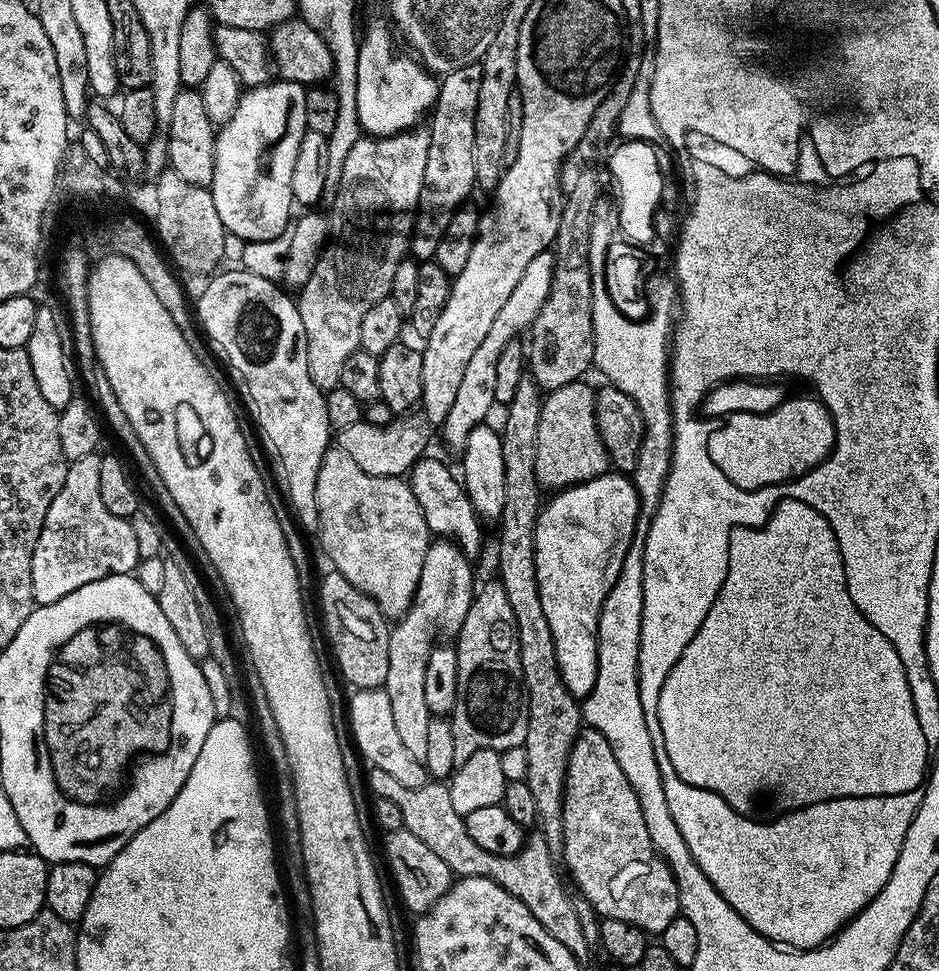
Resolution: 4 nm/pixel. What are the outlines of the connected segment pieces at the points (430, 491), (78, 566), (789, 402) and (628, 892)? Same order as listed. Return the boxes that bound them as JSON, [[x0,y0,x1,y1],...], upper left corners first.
[[410,454,482,554],[32,454,141,605],[707,396,836,489],[562,727,680,934]]

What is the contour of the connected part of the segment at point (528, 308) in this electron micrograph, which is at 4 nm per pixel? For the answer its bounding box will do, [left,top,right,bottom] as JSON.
[442,251,556,454]

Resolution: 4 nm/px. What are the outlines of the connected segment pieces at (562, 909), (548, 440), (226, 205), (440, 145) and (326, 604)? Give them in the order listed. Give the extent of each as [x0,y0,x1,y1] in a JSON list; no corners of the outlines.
[[403,782,584,944],[534,379,609,489],[210,78,307,242],[410,62,482,261],[320,570,390,689]]

